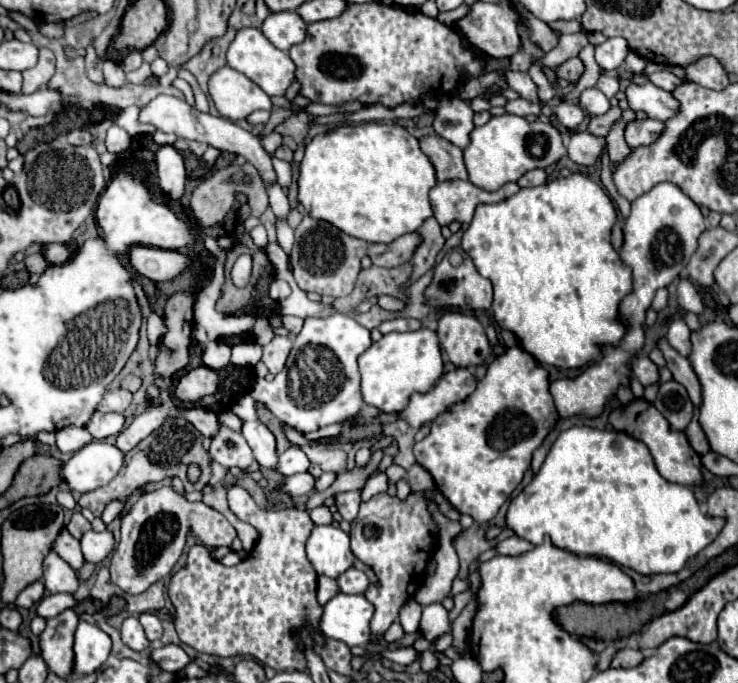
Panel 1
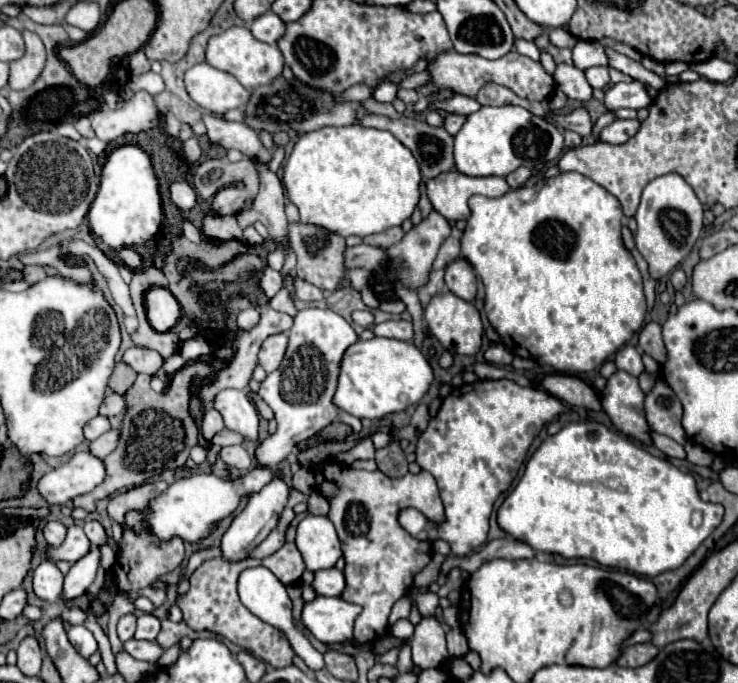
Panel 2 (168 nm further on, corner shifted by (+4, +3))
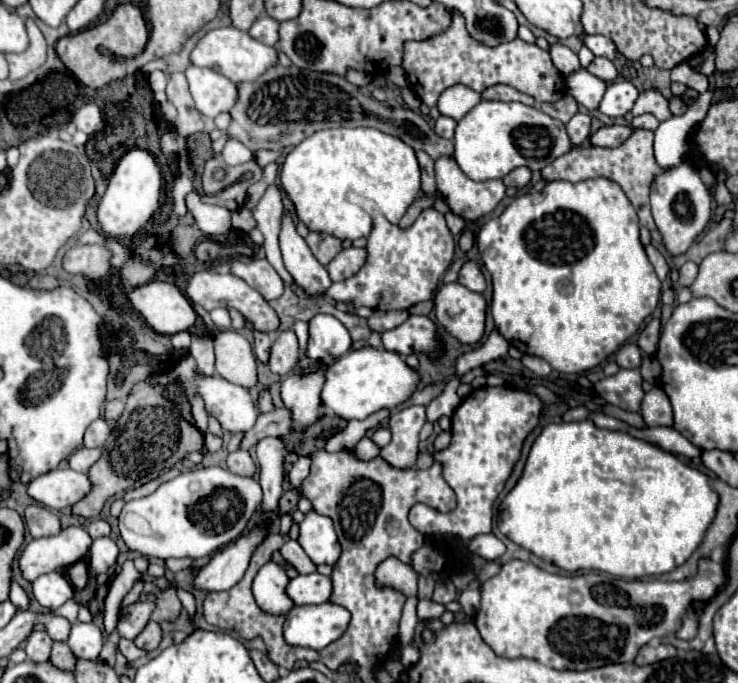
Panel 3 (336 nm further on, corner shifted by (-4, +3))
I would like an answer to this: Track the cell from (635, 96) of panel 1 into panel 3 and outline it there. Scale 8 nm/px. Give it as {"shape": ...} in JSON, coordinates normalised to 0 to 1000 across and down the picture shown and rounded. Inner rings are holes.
{"shape":[[[840,116],[840,119],[832,119],[829,124],[824,124],[821,139],[810,160],[827,171],[843,171],[856,160],[856,154],[864,142],[867,142],[864,127],[856,119]]]}

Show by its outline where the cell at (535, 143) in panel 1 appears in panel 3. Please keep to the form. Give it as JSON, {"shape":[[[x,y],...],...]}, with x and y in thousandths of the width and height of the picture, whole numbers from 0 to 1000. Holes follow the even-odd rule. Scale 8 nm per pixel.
{"shape":[[[650,148],[637,160],[637,165],[621,177],[615,212],[618,239],[642,265],[680,262],[707,242],[732,250],[775,218],[762,177],[748,174],[726,157],[683,148]]]}

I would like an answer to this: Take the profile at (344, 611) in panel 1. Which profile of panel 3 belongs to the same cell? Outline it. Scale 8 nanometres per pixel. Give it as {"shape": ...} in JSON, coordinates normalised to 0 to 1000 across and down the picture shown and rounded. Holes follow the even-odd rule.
{"shape":[[[455,883],[407,886],[388,900],[385,936],[390,944],[420,947],[425,953],[439,950],[450,939],[458,939],[474,912],[474,895]]]}

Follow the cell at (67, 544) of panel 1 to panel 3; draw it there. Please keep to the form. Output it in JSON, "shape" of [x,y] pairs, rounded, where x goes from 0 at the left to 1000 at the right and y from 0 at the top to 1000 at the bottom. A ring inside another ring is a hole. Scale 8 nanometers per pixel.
{"shape":[[[54,739],[35,742],[33,760],[35,760],[35,772],[46,789],[79,783],[84,777],[84,766],[81,766],[79,754]]]}

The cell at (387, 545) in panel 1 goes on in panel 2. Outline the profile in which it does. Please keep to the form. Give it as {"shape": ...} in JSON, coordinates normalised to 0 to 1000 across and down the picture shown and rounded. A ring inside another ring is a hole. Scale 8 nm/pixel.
{"shape":[[[450,672],[428,681],[425,698],[428,698],[428,719],[434,725],[439,725],[442,734],[447,736],[444,760],[455,772],[458,789],[463,795],[466,821],[469,821],[469,827],[466,827],[469,859],[461,874],[472,883],[482,883],[491,889],[491,898],[482,903],[482,912],[480,912],[480,933],[477,936],[485,941],[507,941],[509,936],[515,936],[526,927],[526,903],[528,903],[531,886],[556,865],[561,842],[569,839],[585,818],[585,795],[566,792],[558,783],[553,783],[539,766],[539,751],[550,742],[561,742],[561,745],[572,748],[580,760],[599,763],[602,760],[602,739],[593,725],[591,701],[580,690],[550,693],[542,701],[528,701],[518,690],[477,687],[472,681],[455,678]]]}

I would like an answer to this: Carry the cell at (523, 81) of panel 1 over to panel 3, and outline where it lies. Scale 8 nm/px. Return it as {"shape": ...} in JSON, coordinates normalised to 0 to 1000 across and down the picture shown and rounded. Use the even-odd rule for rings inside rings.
{"shape":[[[615,19],[615,34],[607,40],[602,51],[591,51],[575,63],[550,63],[547,66],[547,92],[545,92],[556,130],[575,148],[580,157],[591,157],[599,133],[615,124],[631,124],[645,136],[656,130],[683,122],[705,136],[721,139],[729,151],[756,148],[767,136],[767,116],[753,104],[743,75],[729,66],[710,63],[707,57],[696,57],[691,63],[680,63],[675,69],[650,69],[645,57],[634,57],[629,45],[629,28]]]}

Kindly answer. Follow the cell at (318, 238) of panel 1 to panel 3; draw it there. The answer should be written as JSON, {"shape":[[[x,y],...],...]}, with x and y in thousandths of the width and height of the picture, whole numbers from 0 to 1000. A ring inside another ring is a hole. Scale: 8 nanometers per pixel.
{"shape":[[[423,338],[415,347],[415,356],[436,388],[444,388],[463,367],[463,353],[453,344],[442,344],[442,341],[425,341]]]}

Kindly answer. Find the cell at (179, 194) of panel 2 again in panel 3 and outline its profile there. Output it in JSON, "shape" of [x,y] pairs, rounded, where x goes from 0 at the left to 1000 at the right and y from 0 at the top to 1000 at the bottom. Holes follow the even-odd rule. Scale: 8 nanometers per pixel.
{"shape":[[[260,277],[255,283],[252,303],[263,315],[268,335],[279,344],[301,344],[301,341],[309,341],[314,335],[312,309],[306,303],[298,303],[298,300],[279,303],[279,297],[271,297],[271,286],[266,277]]]}

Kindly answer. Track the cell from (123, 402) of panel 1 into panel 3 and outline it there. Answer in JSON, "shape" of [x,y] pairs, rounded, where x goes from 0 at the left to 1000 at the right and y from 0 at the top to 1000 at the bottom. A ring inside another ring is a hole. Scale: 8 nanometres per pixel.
{"shape":[[[154,584],[154,587],[146,587],[144,590],[144,599],[141,599],[141,611],[149,616],[149,613],[160,613],[168,602],[168,587],[163,584]]]}

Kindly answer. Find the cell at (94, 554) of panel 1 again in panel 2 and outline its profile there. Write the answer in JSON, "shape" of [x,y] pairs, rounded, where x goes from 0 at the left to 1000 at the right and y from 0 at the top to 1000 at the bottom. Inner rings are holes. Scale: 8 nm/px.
{"shape":[[[98,769],[92,772],[92,780],[89,780],[89,789],[81,801],[70,801],[65,798],[62,804],[62,818],[65,821],[95,821],[95,824],[103,824],[108,816],[114,816],[119,807],[122,807],[122,792],[119,786],[114,783],[114,775],[108,769]]]}

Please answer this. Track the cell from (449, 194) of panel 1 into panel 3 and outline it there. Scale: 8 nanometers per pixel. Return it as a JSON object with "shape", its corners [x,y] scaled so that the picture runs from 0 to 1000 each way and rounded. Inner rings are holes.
{"shape":[[[593,233],[591,236],[591,268],[593,268],[593,280],[599,283],[602,294],[612,306],[612,312],[623,315],[631,324],[648,324],[650,318],[667,312],[672,306],[672,300],[686,286],[686,271],[678,262],[642,265],[634,256],[629,256],[629,250],[623,250],[623,245],[615,233]]]}

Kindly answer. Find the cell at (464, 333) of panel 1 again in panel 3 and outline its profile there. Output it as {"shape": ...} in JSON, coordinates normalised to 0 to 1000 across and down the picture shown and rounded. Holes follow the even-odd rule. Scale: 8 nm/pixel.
{"shape":[[[604,414],[593,423],[588,458],[591,473],[629,505],[642,505],[656,490],[659,441],[623,414]]]}

